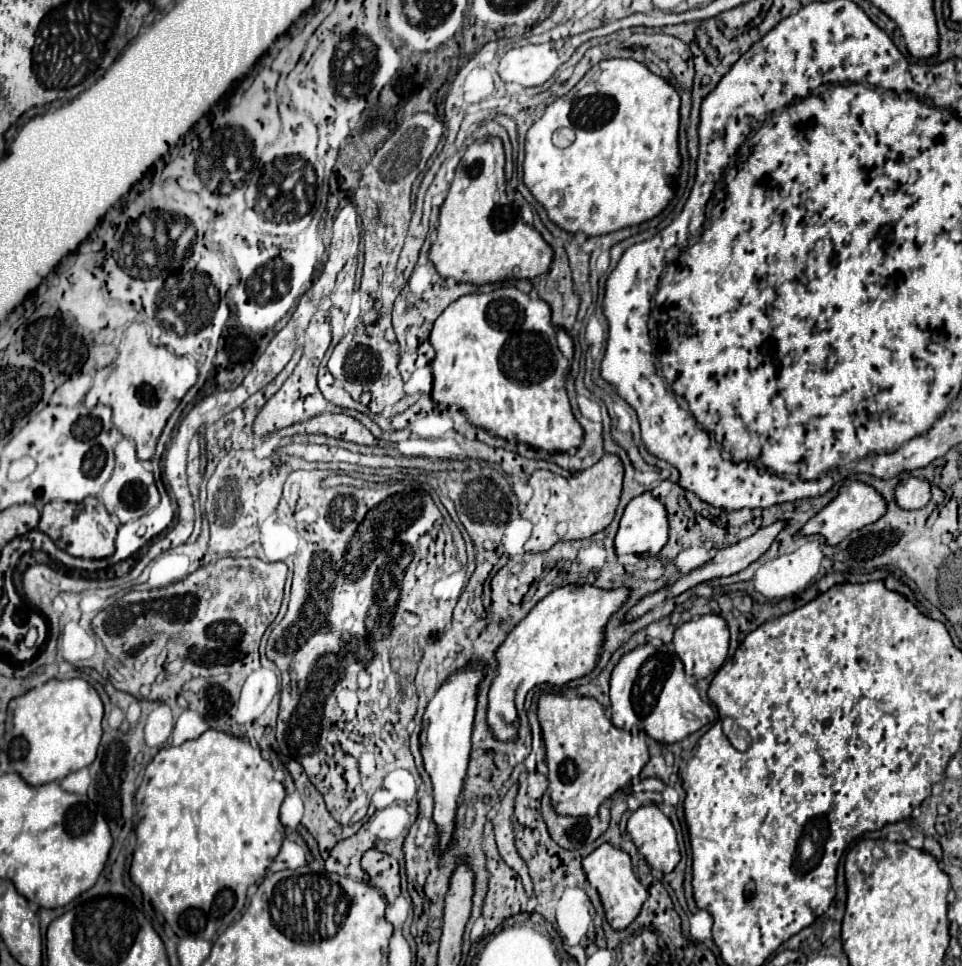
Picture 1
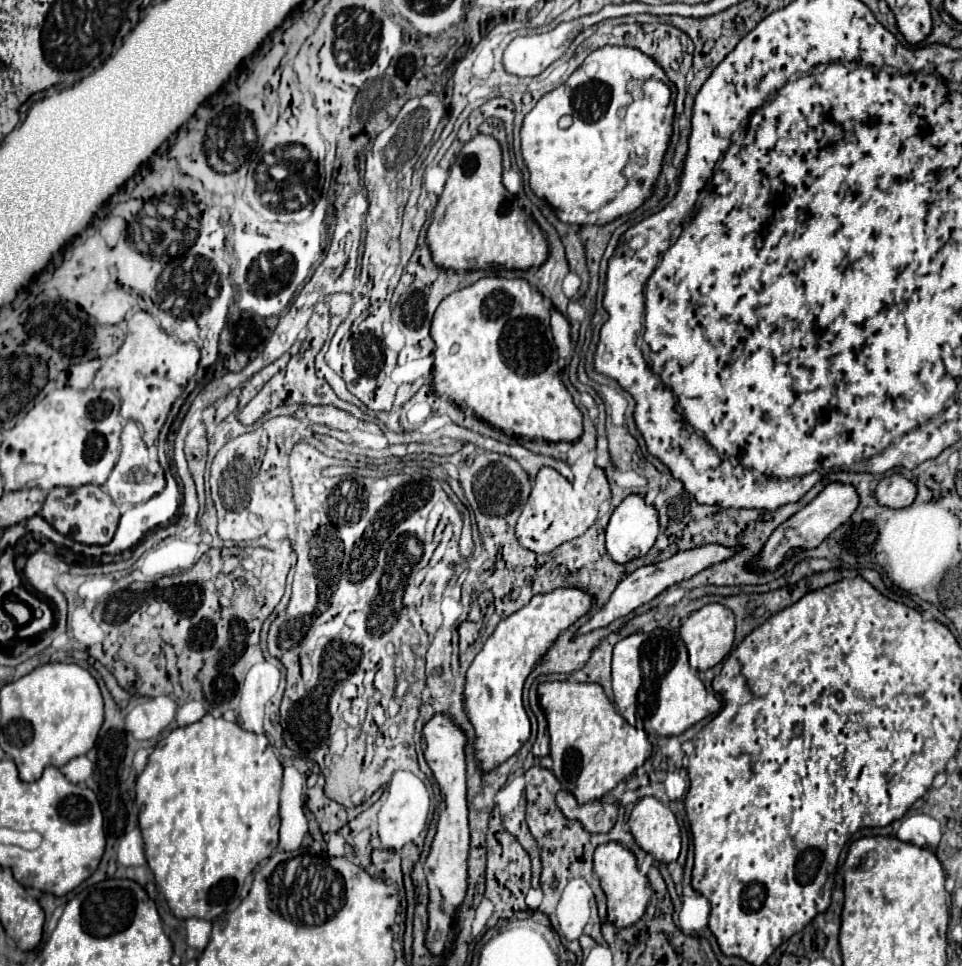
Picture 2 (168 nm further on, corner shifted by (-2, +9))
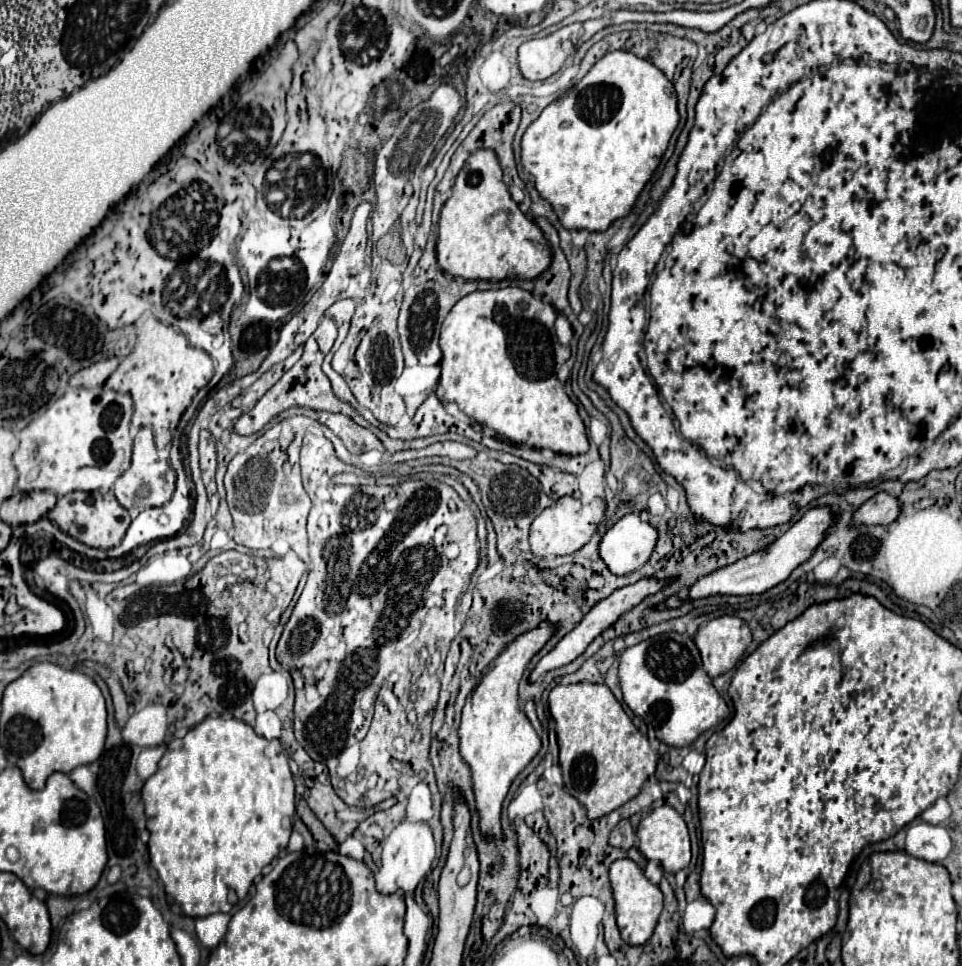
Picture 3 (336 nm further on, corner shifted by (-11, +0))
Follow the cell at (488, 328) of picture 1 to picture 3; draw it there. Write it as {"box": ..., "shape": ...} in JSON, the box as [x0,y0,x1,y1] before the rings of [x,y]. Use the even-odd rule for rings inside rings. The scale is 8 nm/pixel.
{"box":[439,287,589,455],"shape":[[[505,287],[505,289],[489,289],[489,291],[475,291],[469,293],[467,297],[463,297],[459,303],[455,303],[455,307],[449,311],[449,315],[443,321],[441,327],[441,351],[443,351],[443,359],[441,359],[441,381],[439,385],[445,391],[445,401],[453,401],[459,405],[461,411],[465,411],[469,417],[473,417],[477,423],[495,429],[499,435],[505,435],[507,439],[515,441],[515,443],[527,443],[529,447],[537,447],[537,449],[551,449],[555,453],[563,453],[563,455],[581,455],[589,449],[589,441],[585,435],[585,425],[583,419],[577,413],[577,405],[567,397],[563,385],[557,381],[557,371],[555,371],[555,309],[539,299],[535,299],[529,291],[523,291],[519,287]],[[515,367],[525,367],[525,377],[515,369]]]}

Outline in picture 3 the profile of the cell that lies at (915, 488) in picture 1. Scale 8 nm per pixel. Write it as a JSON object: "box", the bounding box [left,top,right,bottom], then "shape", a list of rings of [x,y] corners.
{"box":[853,493,899,525],"shape":[[[877,493],[853,513],[853,525],[889,525],[899,515],[899,501],[889,493]]]}

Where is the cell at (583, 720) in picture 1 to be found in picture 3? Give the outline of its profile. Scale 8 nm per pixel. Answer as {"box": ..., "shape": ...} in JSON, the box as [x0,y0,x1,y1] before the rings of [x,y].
{"box":[549,683,659,819],"shape":[[[575,683],[575,685],[555,685],[551,695],[549,695],[549,711],[551,711],[551,717],[555,719],[555,731],[557,731],[557,741],[559,741],[559,763],[561,763],[561,769],[563,769],[563,781],[565,781],[565,789],[585,805],[587,809],[587,817],[589,819],[599,819],[615,809],[619,809],[621,805],[625,805],[627,801],[631,801],[643,787],[643,783],[647,781],[649,775],[653,775],[657,768],[659,757],[651,747],[649,747],[649,741],[643,739],[643,735],[637,731],[637,727],[633,725],[631,717],[625,713],[625,709],[621,707],[621,703],[615,699],[615,695],[611,693],[611,689],[607,685],[599,685],[599,683]]]}

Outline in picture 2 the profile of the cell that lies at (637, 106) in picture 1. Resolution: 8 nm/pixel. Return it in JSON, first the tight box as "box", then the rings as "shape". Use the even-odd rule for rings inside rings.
{"box":[520,46,674,224],"shape":[[[604,46],[604,48],[598,48],[594,52],[588,54],[588,58],[584,60],[584,64],[562,84],[558,86],[556,90],[548,92],[546,96],[542,96],[538,100],[538,104],[532,108],[532,112],[526,114],[524,118],[524,124],[522,124],[522,130],[520,130],[520,138],[522,138],[522,158],[524,158],[524,164],[530,172],[530,188],[532,192],[538,196],[538,198],[544,198],[554,210],[556,210],[556,216],[560,222],[564,224],[608,224],[612,220],[616,220],[618,216],[624,216],[624,214],[630,214],[634,212],[638,206],[642,206],[650,196],[652,196],[652,190],[654,190],[654,184],[660,176],[660,168],[662,168],[662,162],[664,162],[664,156],[666,156],[666,150],[670,146],[670,138],[672,138],[672,122],[674,122],[674,84],[670,84],[666,72],[662,72],[662,68],[658,68],[658,64],[654,60],[650,60],[650,56],[638,52],[636,48],[628,48],[628,46]],[[564,114],[570,114],[574,118],[574,124],[566,130],[560,130],[558,128],[558,120],[564,116]]]}

